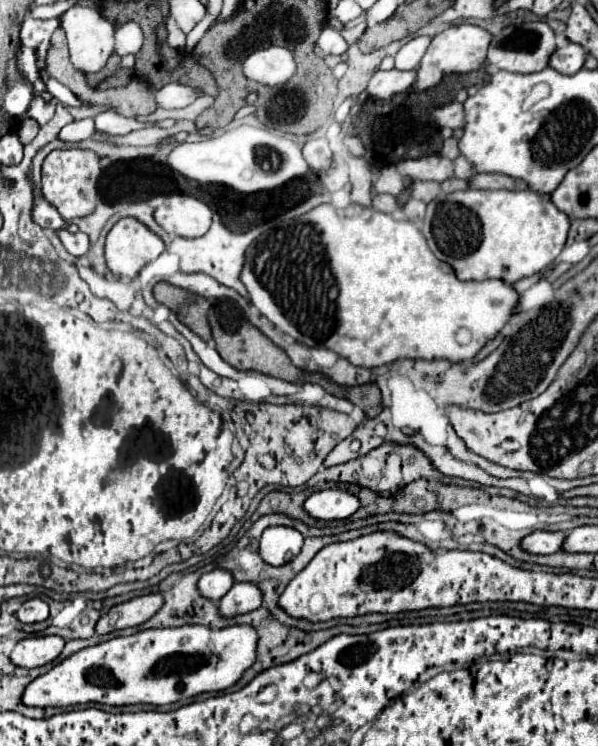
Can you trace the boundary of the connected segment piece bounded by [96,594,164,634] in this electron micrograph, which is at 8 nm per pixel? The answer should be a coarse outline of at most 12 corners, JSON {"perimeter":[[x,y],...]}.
{"perimeter":[[144,594],[112,606],[96,624],[100,634],[140,626],[164,604]]}

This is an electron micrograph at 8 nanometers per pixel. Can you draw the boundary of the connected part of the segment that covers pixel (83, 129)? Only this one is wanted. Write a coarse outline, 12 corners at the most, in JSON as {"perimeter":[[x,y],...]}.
{"perimeter":[[76,120],[64,126],[58,138],[80,142],[96,132],[94,120]]}

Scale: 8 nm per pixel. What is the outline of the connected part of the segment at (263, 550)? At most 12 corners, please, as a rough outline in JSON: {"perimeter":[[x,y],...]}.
{"perimeter":[[268,526],[260,556],[270,566],[294,560],[304,544],[296,528]]}

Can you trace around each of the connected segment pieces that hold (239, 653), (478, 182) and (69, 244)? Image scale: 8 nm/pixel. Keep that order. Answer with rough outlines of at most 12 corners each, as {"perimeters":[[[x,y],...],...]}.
{"perimeters":[[[250,624],[152,628],[72,654],[38,708],[172,704],[256,662]],[[476,174],[470,188],[526,190],[526,182],[504,174]],[[60,228],[58,238],[72,256],[82,256],[90,248],[84,232]]]}

